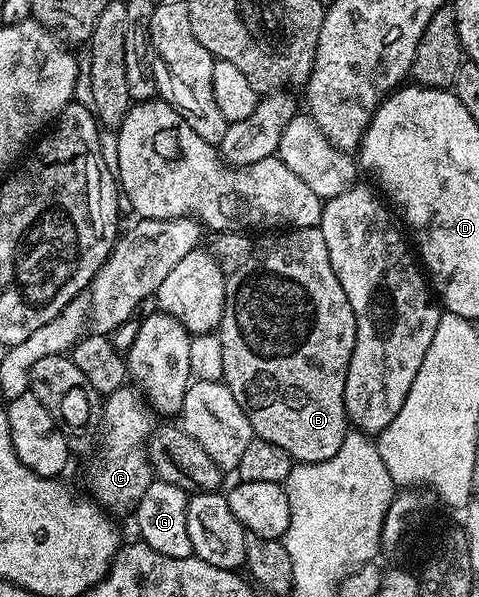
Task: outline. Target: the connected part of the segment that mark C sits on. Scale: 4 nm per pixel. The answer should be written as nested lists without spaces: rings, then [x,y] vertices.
[[[127,384],[121,386],[116,392],[105,395],[102,425],[100,431],[102,459],[99,462],[92,463],[90,471],[86,474],[86,482],[90,485],[91,490],[89,490],[89,493],[94,501],[107,512],[115,512],[114,510],[133,511],[140,500],[140,496],[144,496],[144,492],[148,492],[148,488],[156,481],[148,453],[148,443],[156,429],[156,415],[150,409],[150,403],[142,397],[141,393],[133,385]]]

